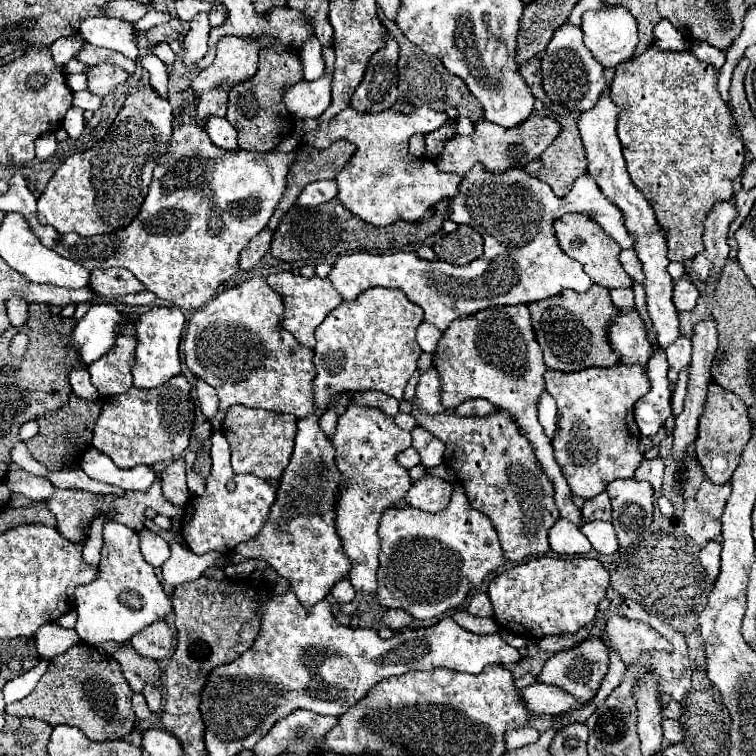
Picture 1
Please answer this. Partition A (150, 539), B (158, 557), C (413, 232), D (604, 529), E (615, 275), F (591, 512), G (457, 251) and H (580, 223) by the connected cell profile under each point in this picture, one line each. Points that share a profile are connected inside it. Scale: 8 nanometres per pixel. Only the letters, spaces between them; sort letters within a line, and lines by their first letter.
A B
C
D
E H
F
G

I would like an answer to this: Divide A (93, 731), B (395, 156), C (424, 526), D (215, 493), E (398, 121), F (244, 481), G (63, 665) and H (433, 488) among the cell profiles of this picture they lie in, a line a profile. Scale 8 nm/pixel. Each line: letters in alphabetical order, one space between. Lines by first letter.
A G
B E
C
D F
H

